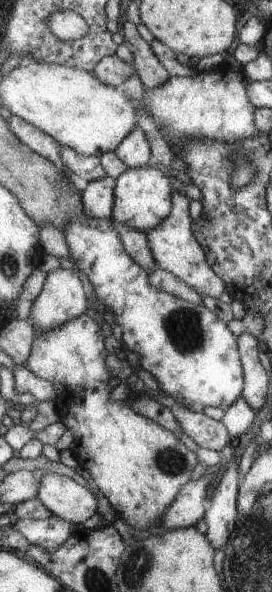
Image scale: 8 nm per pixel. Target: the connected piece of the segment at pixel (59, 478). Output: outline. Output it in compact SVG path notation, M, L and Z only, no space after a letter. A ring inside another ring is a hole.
M53 472L39 479L37 499L50 508L53 516L71 522L76 527L97 513L97 501L91 491L75 483L72 478Z

